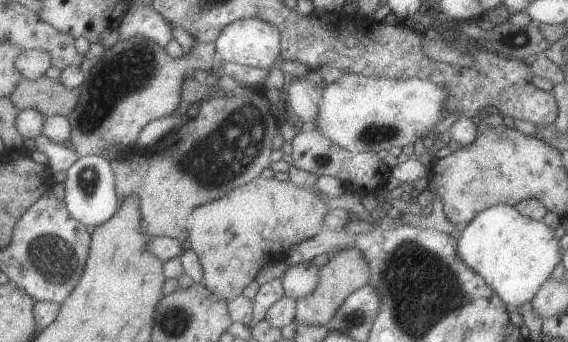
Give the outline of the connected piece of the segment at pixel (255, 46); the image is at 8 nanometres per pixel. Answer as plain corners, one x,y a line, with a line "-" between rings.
242,18
224,25
213,43
217,59
245,67
269,70
280,54
280,32
278,32
278,28
260,20
260,18

